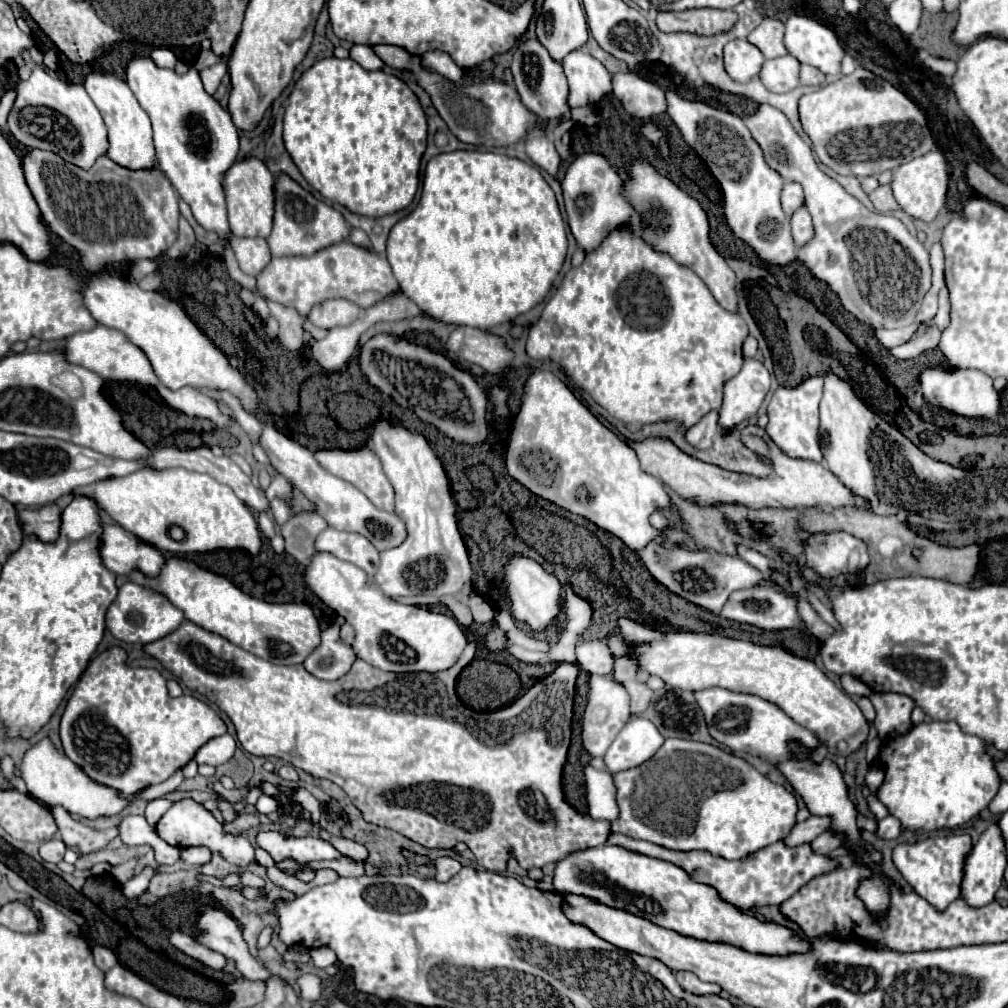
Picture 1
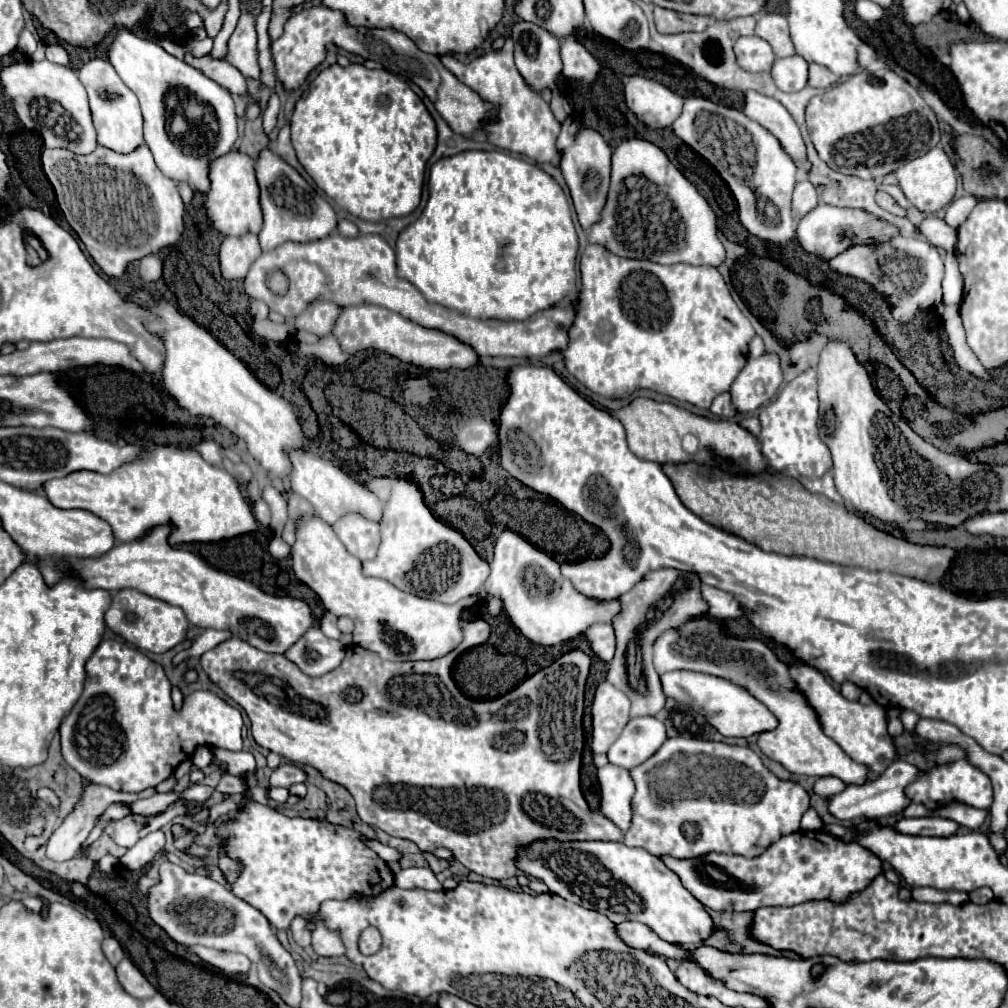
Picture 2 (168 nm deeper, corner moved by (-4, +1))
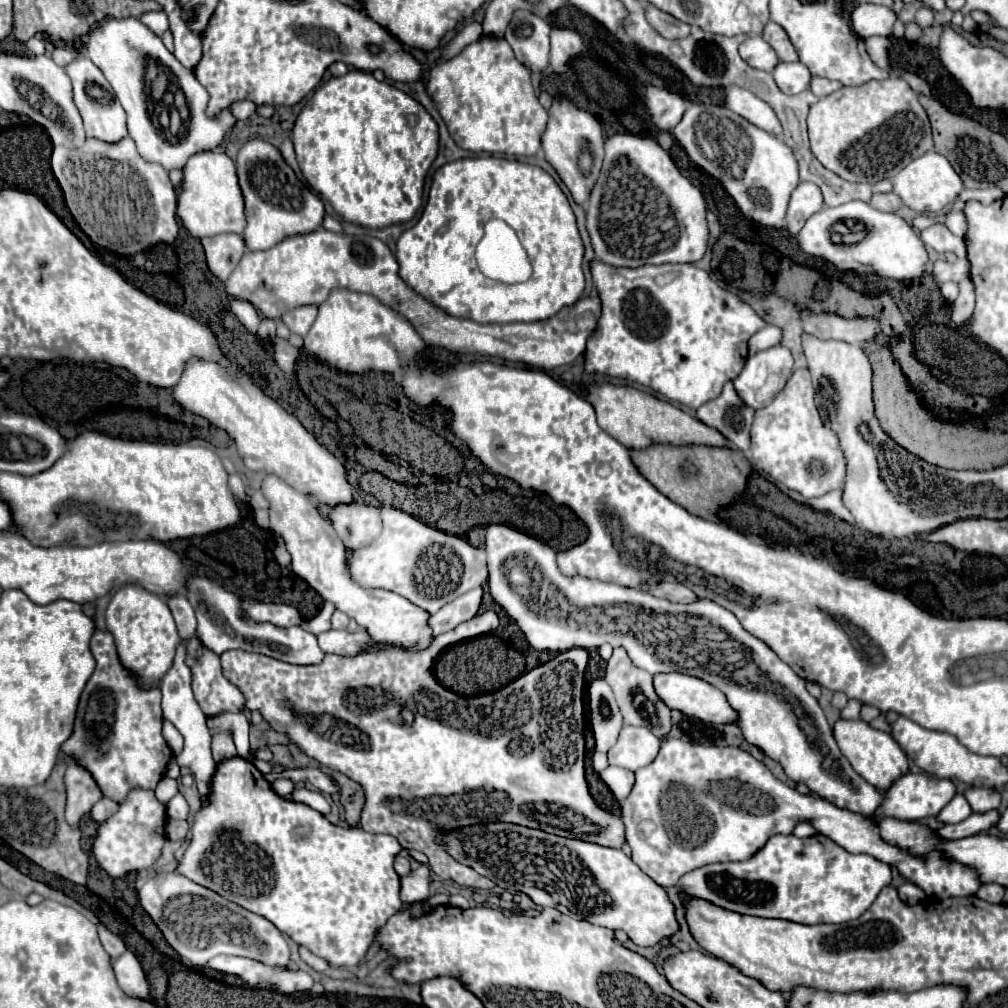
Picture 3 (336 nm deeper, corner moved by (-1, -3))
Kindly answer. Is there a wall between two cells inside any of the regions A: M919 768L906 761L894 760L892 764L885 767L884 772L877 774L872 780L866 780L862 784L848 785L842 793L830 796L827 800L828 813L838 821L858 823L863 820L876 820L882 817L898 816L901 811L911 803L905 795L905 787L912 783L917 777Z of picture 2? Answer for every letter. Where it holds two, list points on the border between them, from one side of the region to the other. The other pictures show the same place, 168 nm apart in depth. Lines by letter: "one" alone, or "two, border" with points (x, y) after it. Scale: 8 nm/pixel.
A: one

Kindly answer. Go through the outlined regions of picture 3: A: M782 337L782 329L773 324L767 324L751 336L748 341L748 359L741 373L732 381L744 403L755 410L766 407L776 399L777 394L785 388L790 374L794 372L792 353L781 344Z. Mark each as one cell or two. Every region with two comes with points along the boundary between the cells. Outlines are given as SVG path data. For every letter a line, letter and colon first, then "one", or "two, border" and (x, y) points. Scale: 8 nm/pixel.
A: two, border (780, 344), (764, 348), (748, 356)

